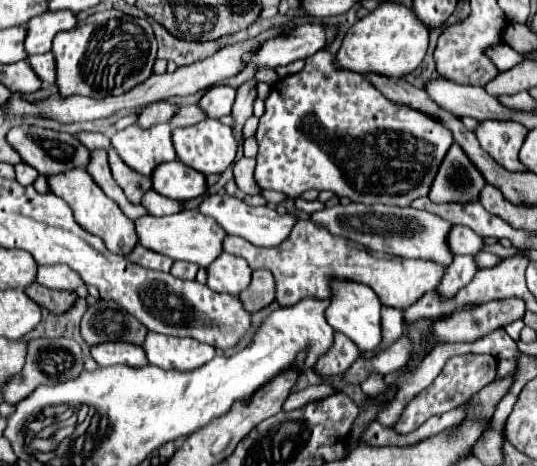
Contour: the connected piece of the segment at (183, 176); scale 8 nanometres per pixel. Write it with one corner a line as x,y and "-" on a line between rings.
178,159
170,163
162,163
162,167
154,171
152,187
160,195
168,199
176,199
176,201
196,199
208,191
206,175
202,175
200,171
192,167
186,167

